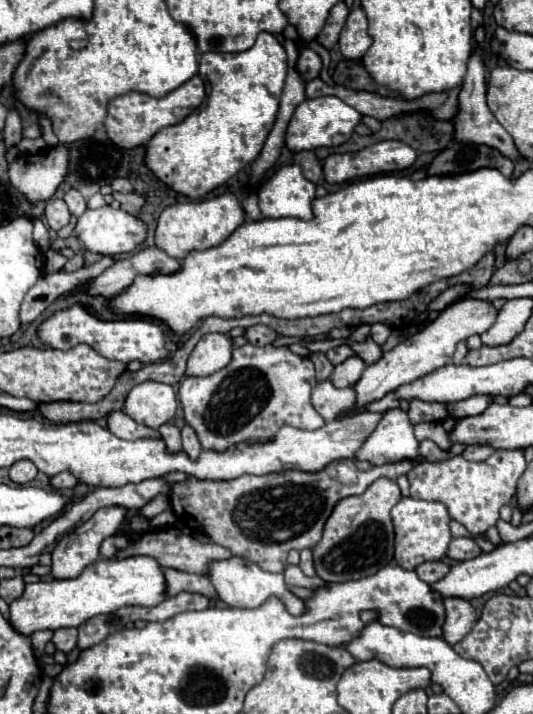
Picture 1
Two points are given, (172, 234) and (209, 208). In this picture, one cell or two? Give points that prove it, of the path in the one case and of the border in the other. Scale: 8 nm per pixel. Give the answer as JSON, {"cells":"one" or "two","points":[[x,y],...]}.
{"cells":"one","points":[[211,218]]}

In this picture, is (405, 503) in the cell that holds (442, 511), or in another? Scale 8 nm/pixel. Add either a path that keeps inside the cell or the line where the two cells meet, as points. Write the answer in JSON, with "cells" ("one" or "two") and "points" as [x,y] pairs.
{"cells":"one","points":[[430,510]]}

